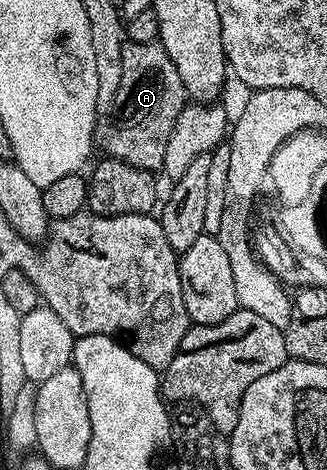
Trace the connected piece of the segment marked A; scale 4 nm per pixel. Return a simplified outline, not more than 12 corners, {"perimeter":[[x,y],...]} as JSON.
{"perimeter":[[125,41],[103,153],[159,171],[186,91],[159,41]]}

